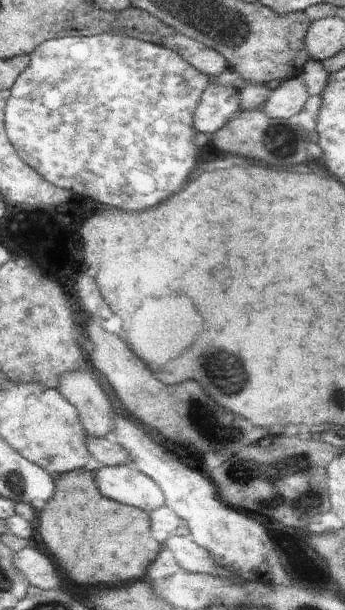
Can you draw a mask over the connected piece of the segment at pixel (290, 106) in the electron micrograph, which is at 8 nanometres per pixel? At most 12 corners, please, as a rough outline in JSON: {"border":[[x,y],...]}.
{"border":[[300,75],[274,88],[262,109],[294,119],[309,98]]}

